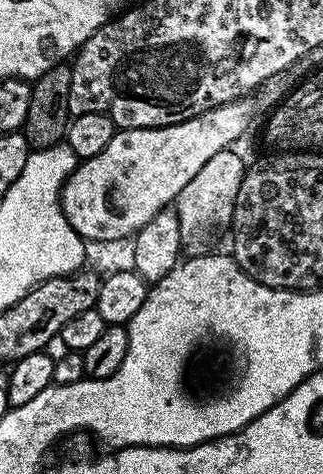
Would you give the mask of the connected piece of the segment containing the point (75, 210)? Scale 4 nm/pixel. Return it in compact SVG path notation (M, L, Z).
M241 98L206 110L181 124L171 124L165 128L117 130L102 154L94 154L94 158L77 163L76 169L68 175L60 190L60 205L70 226L74 226L74 230L84 241L135 237L136 231L146 226L146 222L150 222L154 214L175 201L176 195L214 154L231 149L236 144L235 140L243 138L244 131L252 124L250 101L251 99Z

